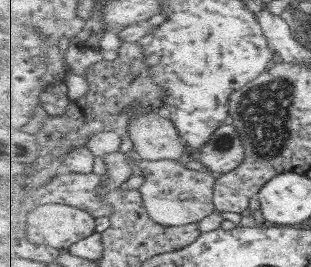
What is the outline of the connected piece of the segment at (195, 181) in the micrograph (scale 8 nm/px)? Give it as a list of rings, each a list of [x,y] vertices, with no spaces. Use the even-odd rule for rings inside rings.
[[[155,161],[154,170],[143,176],[144,182],[139,189],[150,217],[166,227],[196,223],[216,211],[213,199],[217,178],[210,172],[188,169],[183,161]]]

